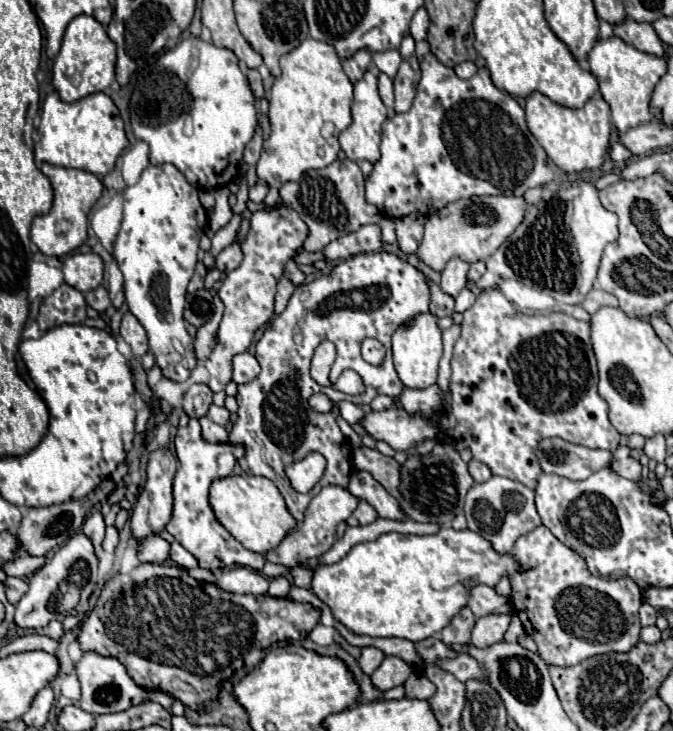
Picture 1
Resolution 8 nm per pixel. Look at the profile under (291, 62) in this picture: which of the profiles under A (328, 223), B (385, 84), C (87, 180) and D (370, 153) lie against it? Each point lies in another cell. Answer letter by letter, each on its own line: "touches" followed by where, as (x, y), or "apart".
A: touches (304, 173)
B: apart
C: apart
D: touches (349, 124)

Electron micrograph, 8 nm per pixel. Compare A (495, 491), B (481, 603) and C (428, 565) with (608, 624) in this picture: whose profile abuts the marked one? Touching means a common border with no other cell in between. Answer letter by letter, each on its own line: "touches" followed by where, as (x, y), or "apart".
A: touches (523, 535)
B: touches (512, 604)
C: touches (518, 564)

